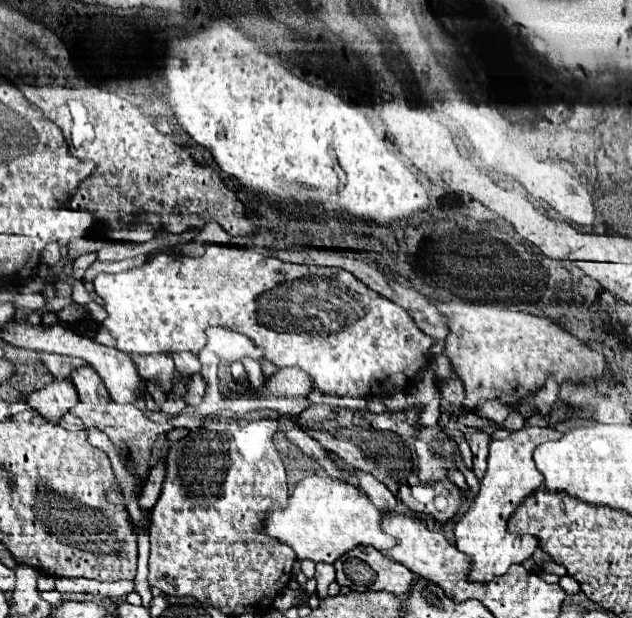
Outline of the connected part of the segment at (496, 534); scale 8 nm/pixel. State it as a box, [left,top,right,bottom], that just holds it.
[455,427,561,581]

